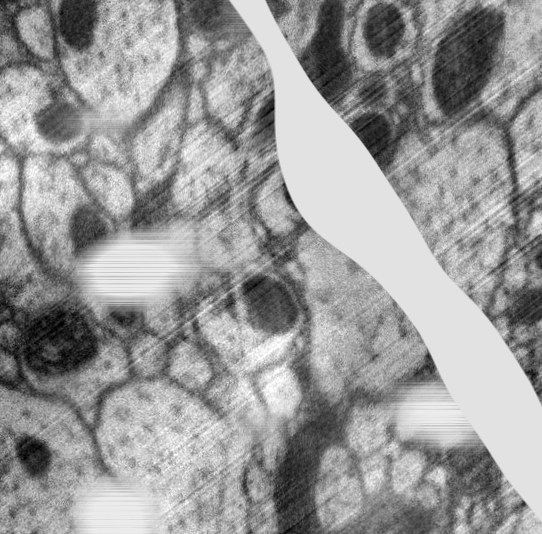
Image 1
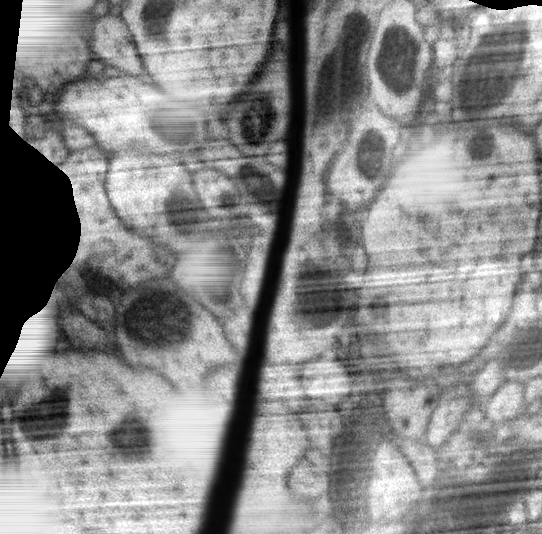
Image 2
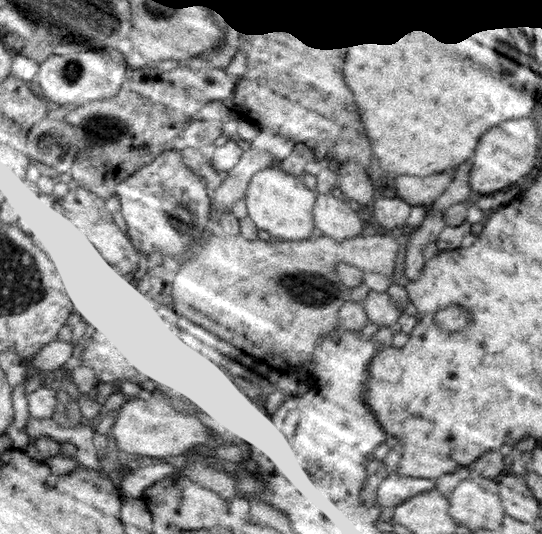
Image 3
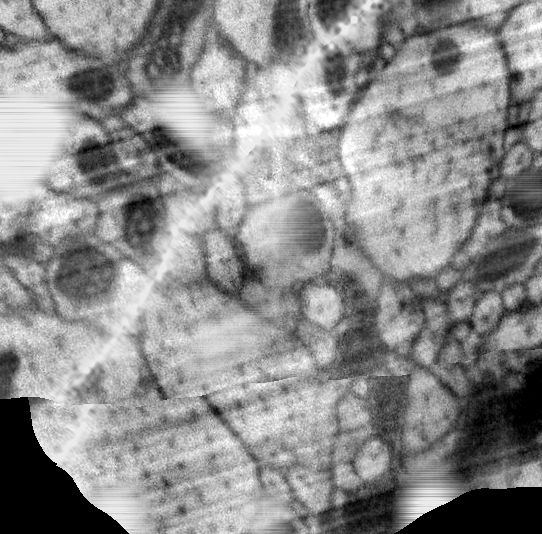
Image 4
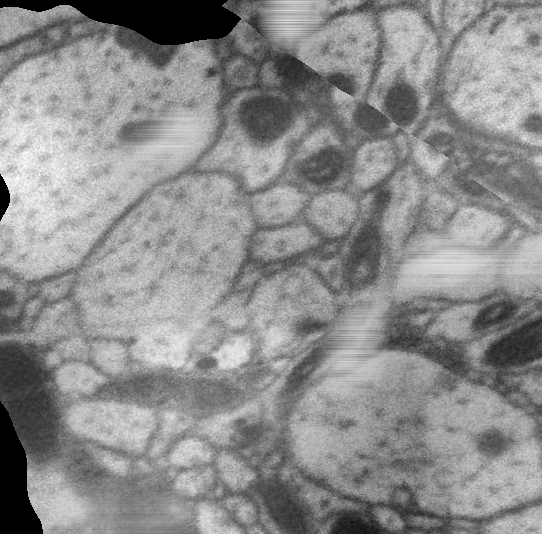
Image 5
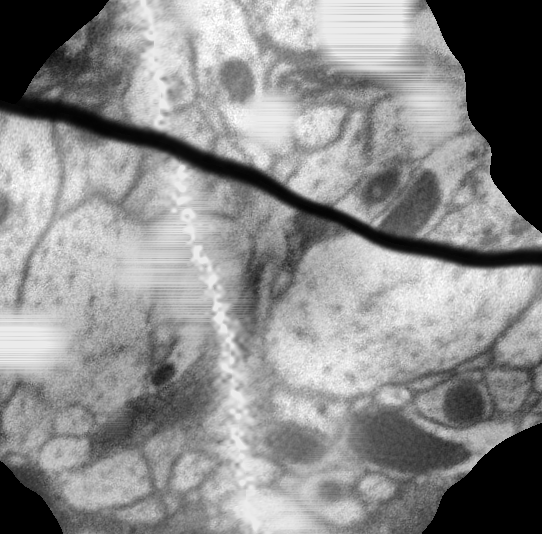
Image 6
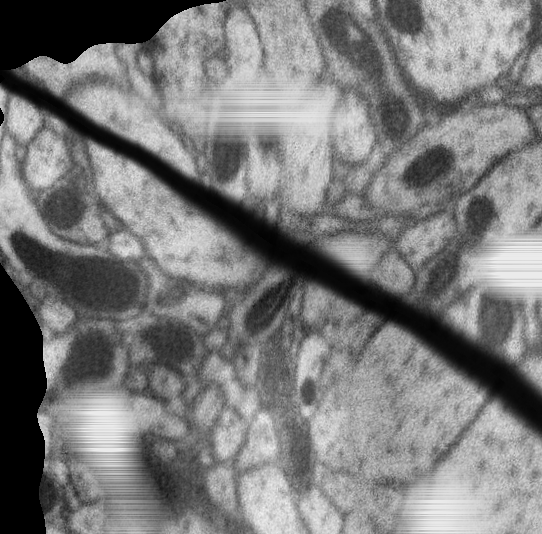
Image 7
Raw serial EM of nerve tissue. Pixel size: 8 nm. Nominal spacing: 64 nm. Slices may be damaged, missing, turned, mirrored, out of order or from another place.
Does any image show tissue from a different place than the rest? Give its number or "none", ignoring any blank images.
3

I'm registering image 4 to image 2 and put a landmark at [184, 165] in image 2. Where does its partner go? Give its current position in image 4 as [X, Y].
[97, 124]

